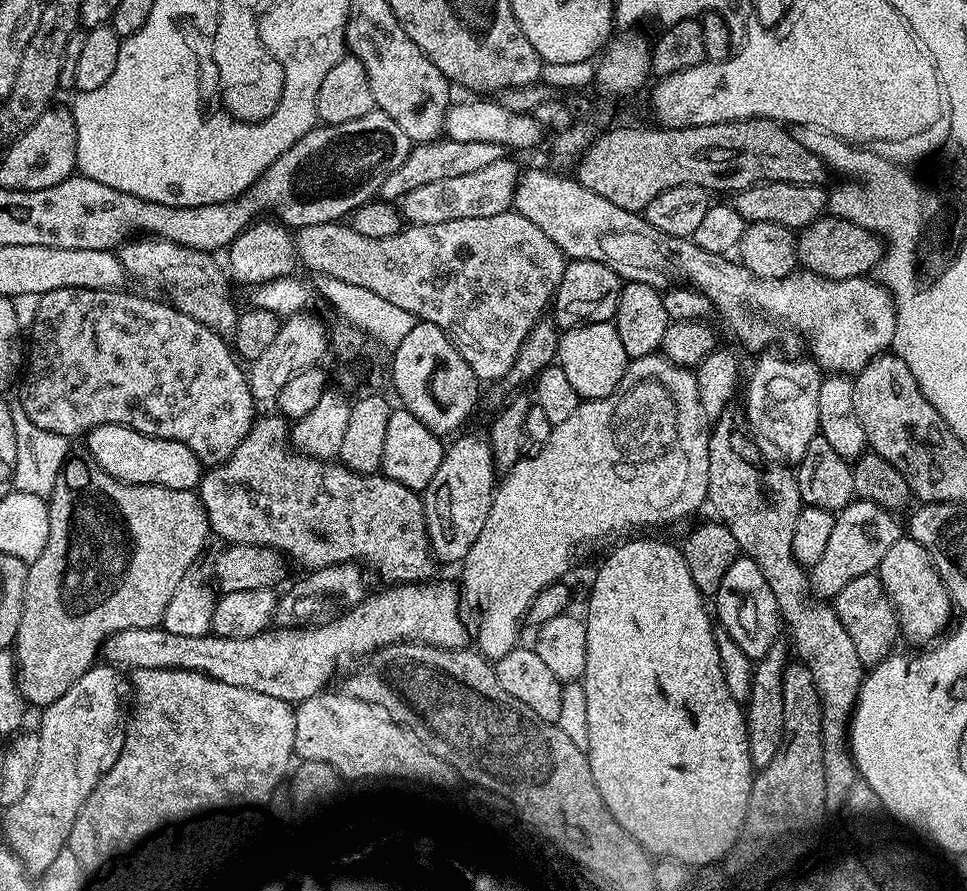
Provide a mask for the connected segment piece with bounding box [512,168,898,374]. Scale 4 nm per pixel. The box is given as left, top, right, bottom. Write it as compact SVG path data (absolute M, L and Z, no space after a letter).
M532 168L529 172L527 170L521 171L520 179L516 182L514 198L512 199L512 208L515 212L522 214L522 218L530 218L530 222L534 222L534 226L538 226L538 230L542 230L542 234L546 234L546 238L550 238L550 242L554 242L564 251L564 255L568 260L597 260L603 264L611 264L620 273L621 277L627 278L629 281L660 282L656 280L685 280L688 283L685 285L693 286L697 291L700 291L707 298L709 305L715 311L716 308L720 311L721 318L732 327L733 334L738 336L746 347L768 350L771 349L768 348L771 344L776 344L779 340L786 339L787 336L797 336L798 339L804 340L805 346L812 351L809 352L811 359L815 360L821 369L827 370L832 374L855 374L860 372L875 356L883 356L892 348L892 339L896 337L896 329L898 327L898 321L896 321L898 305L893 293L883 283L877 282L875 279L872 281L872 278L863 276L855 276L849 280L830 280L826 276L819 276L817 272L809 272L807 270L791 272L786 278L758 278L758 274L754 274L749 268L745 268L743 264L735 259L729 258L727 255L719 256L713 252L702 250L702 246L698 246L695 239L666 234L662 230L658 230L649 220L644 219L641 213L622 210L622 206L616 206L614 202L607 200L602 194L596 194L594 190L582 186L579 180L571 175L568 176L559 176L556 172L543 172L540 168Z

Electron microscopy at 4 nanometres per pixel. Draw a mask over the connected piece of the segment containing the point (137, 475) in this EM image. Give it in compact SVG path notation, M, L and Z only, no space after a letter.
M98 424L87 433L87 440L87 455L98 467L106 470L106 474L118 478L123 484L153 484L174 490L195 489L206 471L190 446L170 438L147 436L124 424Z

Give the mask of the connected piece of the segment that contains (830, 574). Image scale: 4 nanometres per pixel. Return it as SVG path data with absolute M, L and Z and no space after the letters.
M853 499L840 509L835 517L833 534L826 545L825 553L816 565L810 568L812 587L821 597L834 598L844 591L854 578L875 573L880 567L886 550L902 539L902 520L880 505L877 500Z

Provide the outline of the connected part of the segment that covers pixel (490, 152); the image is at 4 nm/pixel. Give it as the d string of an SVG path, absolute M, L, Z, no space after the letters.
M447 138L426 140L413 146L406 162L402 162L398 170L384 179L378 189L378 196L381 200L396 202L404 193L414 190L414 186L426 186L426 182L438 182L438 178L458 178L458 174L474 174L474 170L482 170L482 166L490 166L505 159L505 156L504 145L494 142L454 142Z

